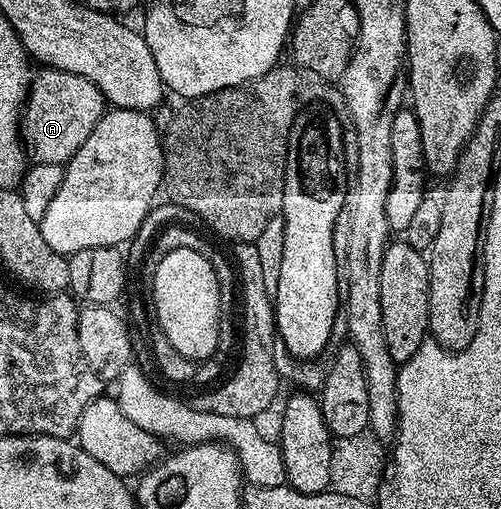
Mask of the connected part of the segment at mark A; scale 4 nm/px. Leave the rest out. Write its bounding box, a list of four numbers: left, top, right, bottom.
[20,66,108,165]

